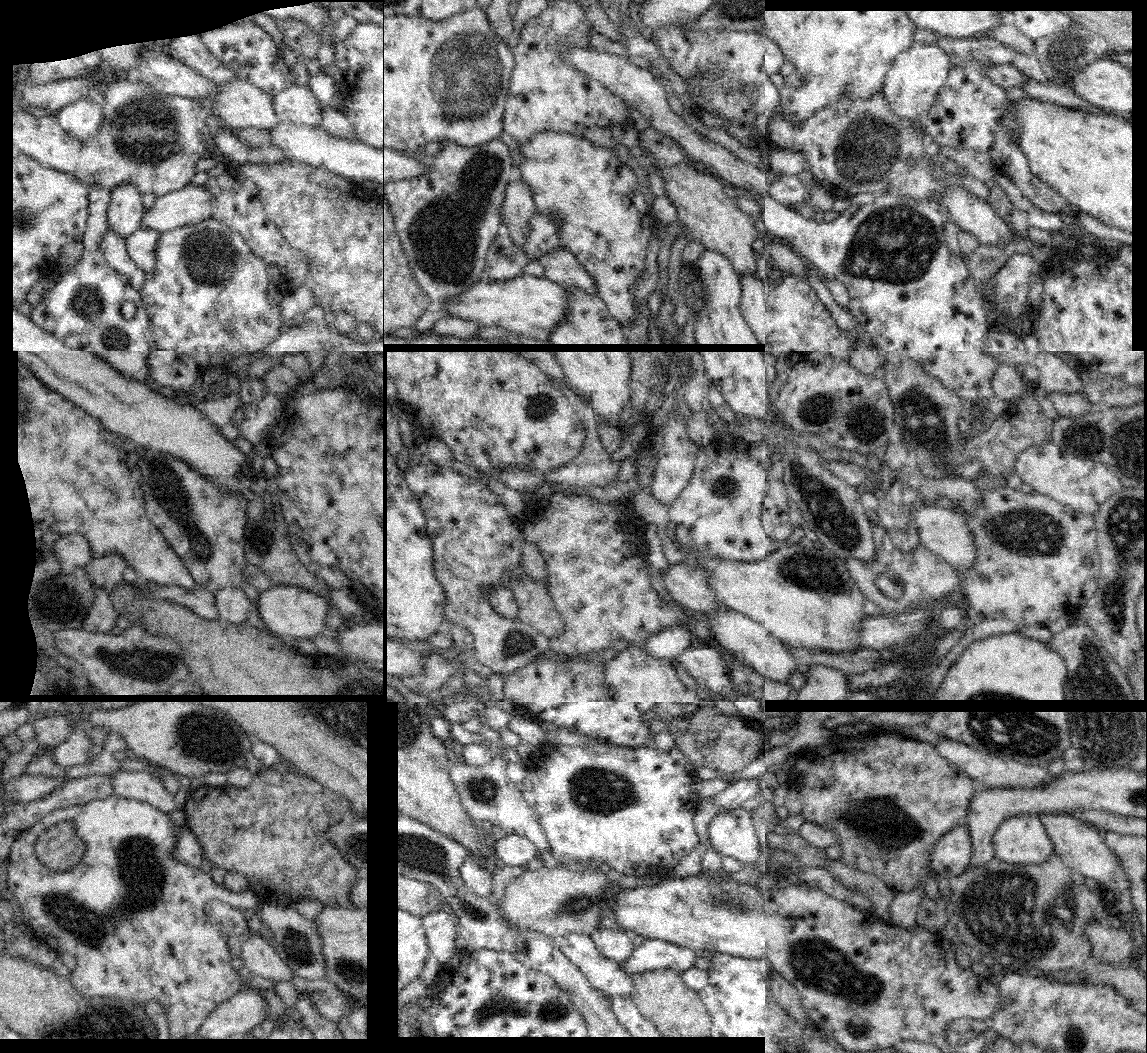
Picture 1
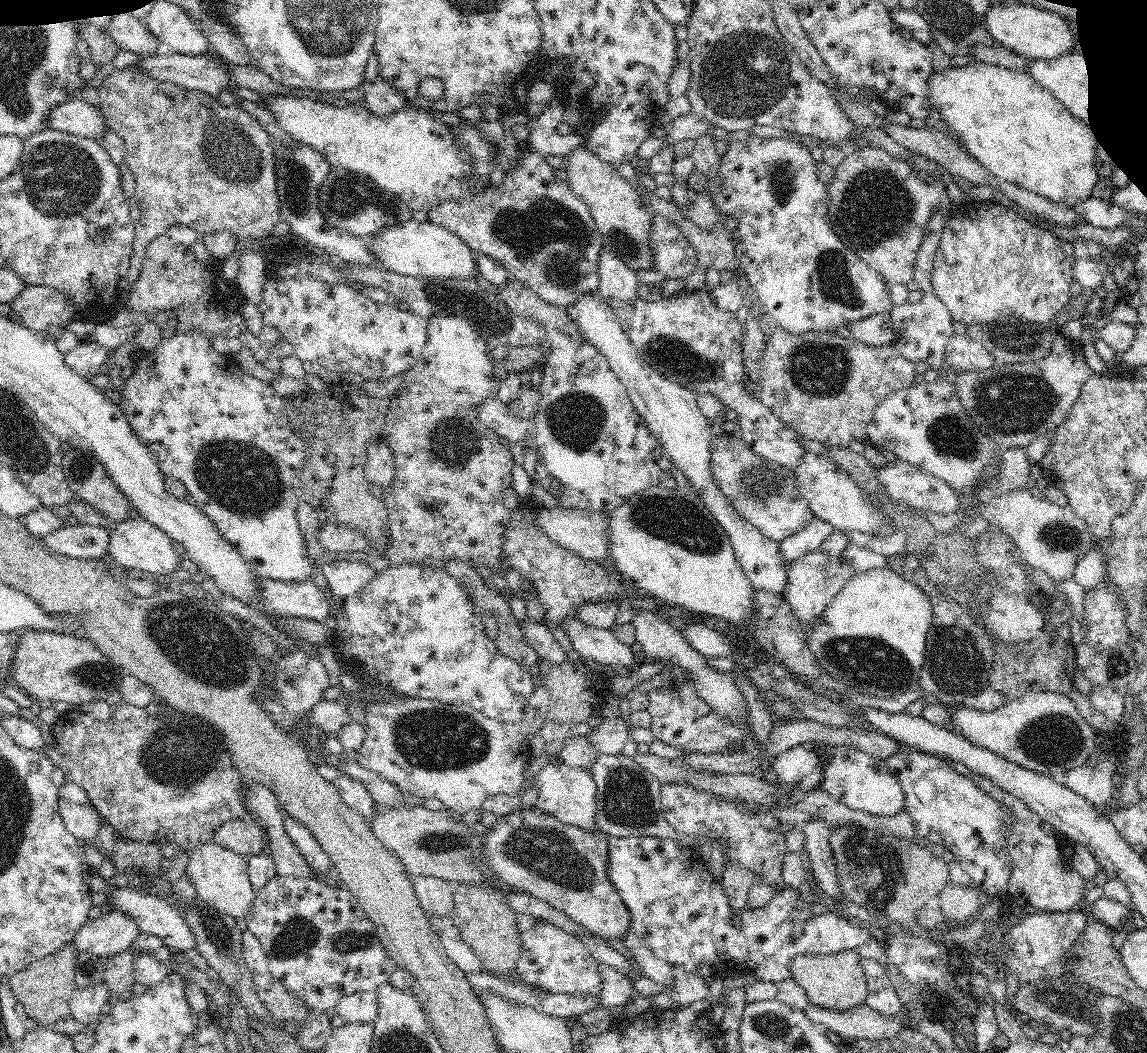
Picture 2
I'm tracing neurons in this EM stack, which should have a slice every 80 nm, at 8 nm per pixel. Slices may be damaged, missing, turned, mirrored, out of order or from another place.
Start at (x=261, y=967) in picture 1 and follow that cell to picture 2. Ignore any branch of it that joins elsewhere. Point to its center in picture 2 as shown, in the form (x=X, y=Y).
(x=154, y=917)

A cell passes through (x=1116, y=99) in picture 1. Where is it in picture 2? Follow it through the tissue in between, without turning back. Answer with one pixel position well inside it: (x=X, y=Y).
(x=1035, y=33)

